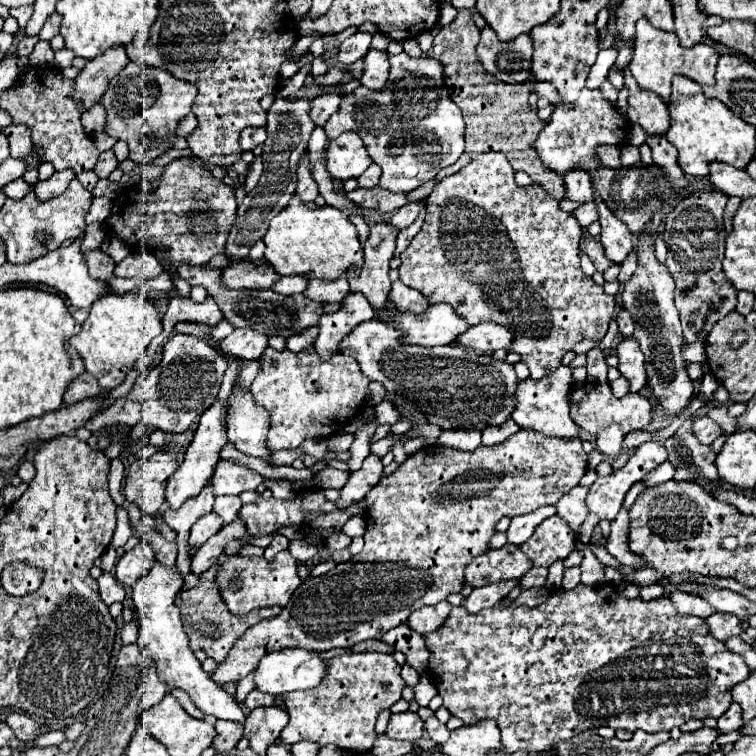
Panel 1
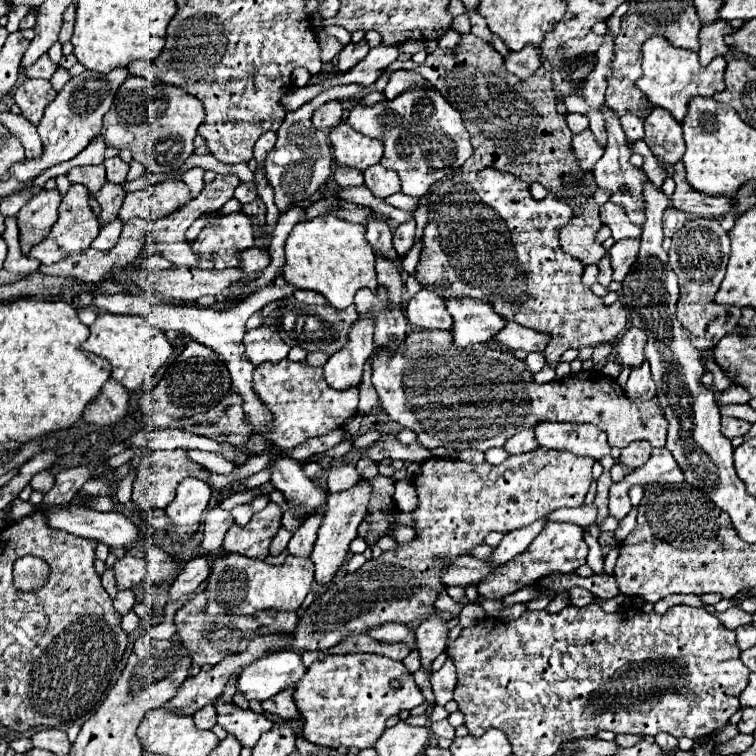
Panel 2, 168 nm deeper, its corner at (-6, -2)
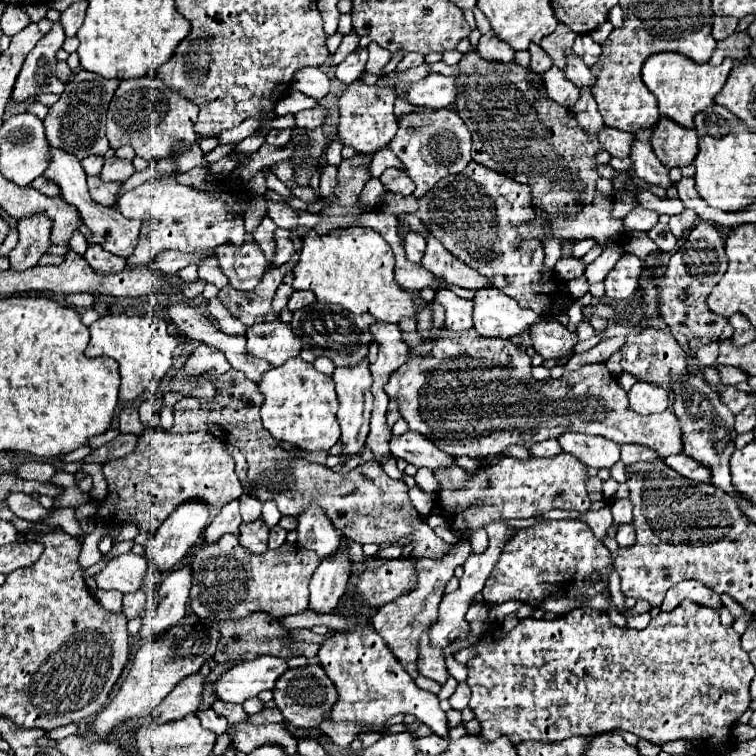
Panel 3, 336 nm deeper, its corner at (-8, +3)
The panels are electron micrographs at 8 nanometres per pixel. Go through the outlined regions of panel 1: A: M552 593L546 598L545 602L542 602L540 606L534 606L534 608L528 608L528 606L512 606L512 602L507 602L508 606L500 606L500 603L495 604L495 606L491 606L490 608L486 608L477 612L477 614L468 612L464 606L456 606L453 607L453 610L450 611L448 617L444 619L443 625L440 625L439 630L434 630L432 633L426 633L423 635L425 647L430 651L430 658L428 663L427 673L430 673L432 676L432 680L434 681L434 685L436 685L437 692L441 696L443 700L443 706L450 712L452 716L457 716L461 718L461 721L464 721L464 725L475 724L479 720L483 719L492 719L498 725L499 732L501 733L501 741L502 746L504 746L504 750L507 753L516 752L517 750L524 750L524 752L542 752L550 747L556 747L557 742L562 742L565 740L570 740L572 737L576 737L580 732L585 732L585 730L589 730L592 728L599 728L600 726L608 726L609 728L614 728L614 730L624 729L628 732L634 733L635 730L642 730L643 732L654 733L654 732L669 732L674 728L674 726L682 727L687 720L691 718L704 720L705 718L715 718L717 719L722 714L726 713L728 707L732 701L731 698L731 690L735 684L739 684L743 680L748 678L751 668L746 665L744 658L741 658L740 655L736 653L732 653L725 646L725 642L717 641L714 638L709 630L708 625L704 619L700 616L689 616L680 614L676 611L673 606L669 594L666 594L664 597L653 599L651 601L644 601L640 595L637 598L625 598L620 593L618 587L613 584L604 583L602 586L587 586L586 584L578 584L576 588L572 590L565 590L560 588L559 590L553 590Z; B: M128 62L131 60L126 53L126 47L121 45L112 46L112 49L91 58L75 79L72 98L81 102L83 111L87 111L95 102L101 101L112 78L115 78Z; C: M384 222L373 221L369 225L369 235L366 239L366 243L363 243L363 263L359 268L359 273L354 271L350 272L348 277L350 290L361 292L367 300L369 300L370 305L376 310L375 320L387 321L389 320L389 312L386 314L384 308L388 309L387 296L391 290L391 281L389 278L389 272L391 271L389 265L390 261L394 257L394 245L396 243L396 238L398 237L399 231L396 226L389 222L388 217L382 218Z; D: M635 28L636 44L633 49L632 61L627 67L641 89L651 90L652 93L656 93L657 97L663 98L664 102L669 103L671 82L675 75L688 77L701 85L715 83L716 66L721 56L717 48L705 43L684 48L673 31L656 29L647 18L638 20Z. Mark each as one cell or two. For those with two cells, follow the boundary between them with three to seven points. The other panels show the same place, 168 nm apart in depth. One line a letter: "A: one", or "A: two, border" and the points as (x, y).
A: one
B: one
C: one
D: one

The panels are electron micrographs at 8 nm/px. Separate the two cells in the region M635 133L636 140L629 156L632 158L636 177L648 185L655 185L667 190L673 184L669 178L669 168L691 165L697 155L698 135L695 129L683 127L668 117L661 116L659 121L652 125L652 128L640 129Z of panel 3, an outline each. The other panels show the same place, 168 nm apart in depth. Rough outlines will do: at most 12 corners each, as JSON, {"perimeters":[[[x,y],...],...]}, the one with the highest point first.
{"perimeters":[[[664,116],[650,143],[666,168],[693,164],[695,129]],[[651,128],[635,133],[636,177],[667,190],[669,168],[652,150]]]}

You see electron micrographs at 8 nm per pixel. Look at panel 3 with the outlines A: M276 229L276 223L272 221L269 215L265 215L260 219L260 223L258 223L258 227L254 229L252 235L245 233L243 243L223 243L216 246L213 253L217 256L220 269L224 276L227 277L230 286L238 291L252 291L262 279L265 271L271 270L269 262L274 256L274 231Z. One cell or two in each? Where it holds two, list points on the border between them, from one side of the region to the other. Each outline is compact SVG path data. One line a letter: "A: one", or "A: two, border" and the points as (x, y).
A: two, border (252, 235), (251, 237), (259, 246), (268, 262)

